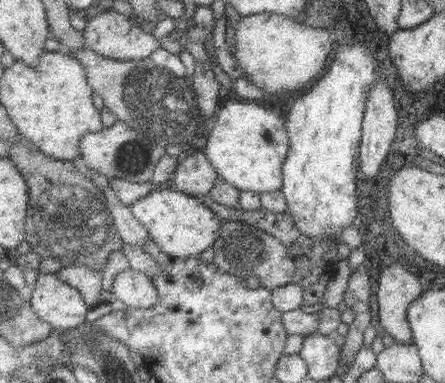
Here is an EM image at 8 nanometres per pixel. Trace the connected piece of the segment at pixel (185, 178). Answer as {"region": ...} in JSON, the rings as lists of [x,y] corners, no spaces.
{"region":[[[191,149],[189,154],[183,157],[174,182],[180,192],[202,197],[214,191],[218,177],[218,168],[206,151]]]}

